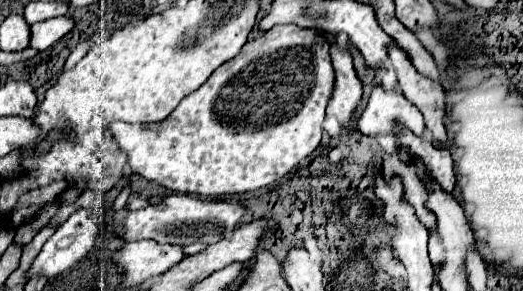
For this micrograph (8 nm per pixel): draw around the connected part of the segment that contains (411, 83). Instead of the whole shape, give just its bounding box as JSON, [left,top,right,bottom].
[389,47,447,141]

